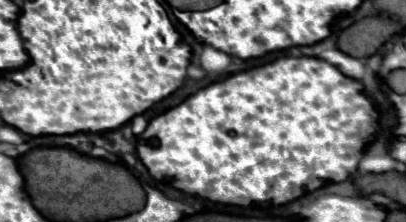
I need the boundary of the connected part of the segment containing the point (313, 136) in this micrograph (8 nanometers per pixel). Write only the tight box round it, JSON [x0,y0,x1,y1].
[136,56,378,206]

